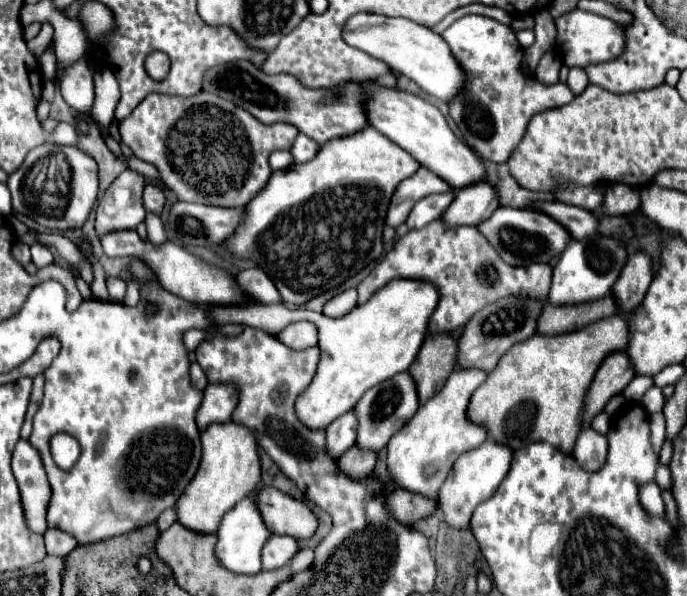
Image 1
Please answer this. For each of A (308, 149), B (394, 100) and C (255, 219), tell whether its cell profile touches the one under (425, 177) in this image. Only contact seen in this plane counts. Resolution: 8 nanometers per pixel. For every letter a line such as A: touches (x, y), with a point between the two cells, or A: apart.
A: apart
B: touches (438, 176)
C: touches (395, 191)

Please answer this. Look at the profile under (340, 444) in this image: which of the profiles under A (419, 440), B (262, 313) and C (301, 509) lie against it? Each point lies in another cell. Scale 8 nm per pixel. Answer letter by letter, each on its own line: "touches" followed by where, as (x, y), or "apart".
A: apart
B: touches (337, 418)
C: apart

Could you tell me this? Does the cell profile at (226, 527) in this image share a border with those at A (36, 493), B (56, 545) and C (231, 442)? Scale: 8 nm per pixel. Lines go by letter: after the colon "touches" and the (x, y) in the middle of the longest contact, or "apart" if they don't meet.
A: apart
B: apart
C: touches (229, 510)

